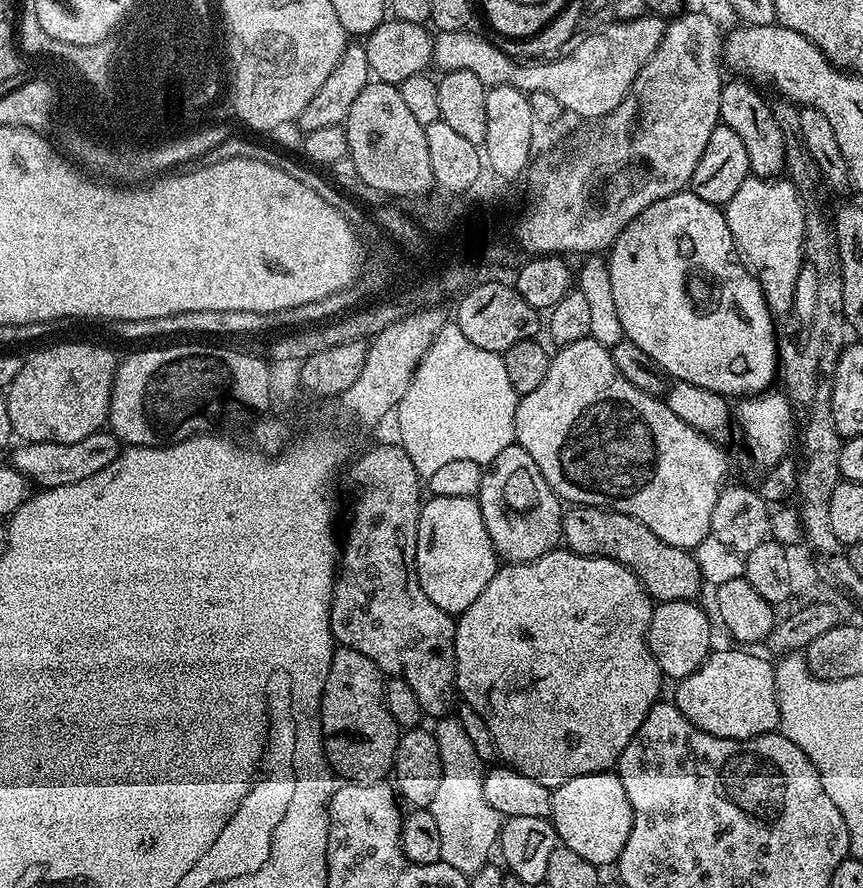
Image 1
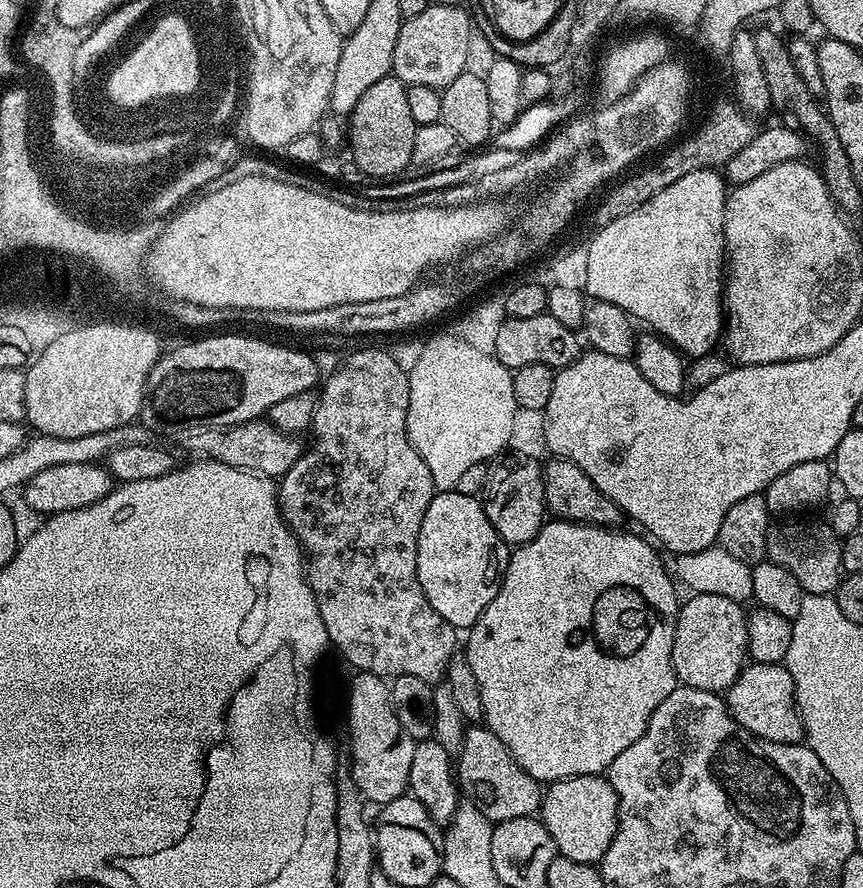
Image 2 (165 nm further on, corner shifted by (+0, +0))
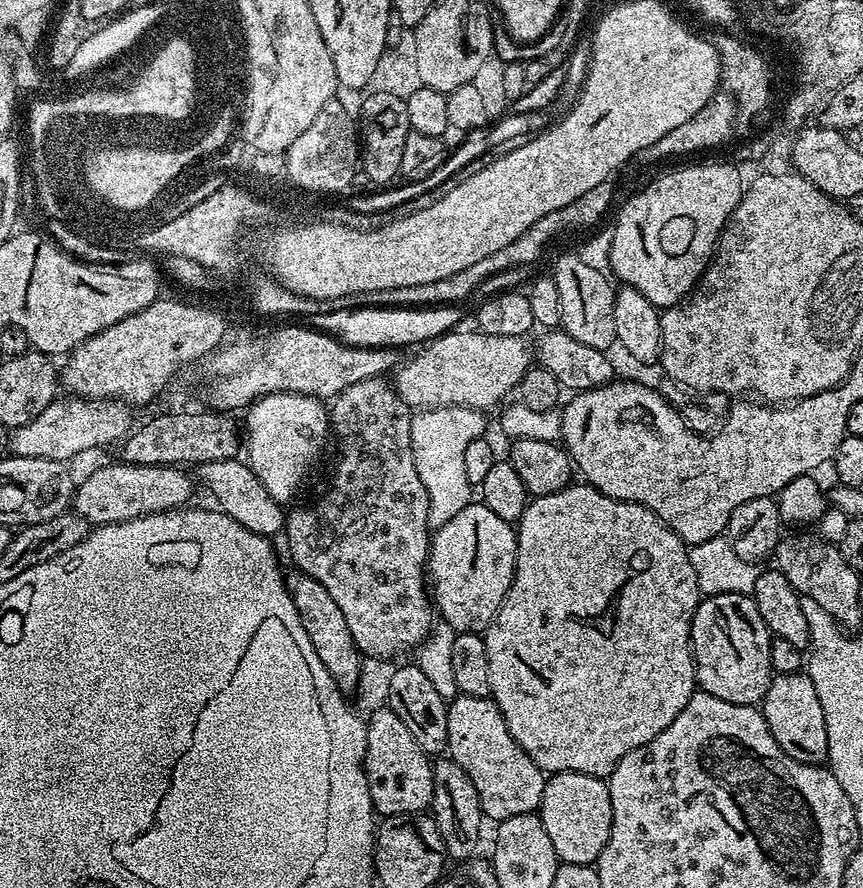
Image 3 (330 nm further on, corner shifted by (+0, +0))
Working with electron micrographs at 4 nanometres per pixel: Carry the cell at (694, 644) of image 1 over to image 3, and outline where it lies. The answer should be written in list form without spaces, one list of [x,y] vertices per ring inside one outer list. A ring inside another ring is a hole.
[[[704,596],[694,610],[690,638],[699,691],[735,704],[756,706],[763,701],[774,675],[770,662],[774,637],[766,622],[762,622],[762,614],[758,614],[751,596]]]

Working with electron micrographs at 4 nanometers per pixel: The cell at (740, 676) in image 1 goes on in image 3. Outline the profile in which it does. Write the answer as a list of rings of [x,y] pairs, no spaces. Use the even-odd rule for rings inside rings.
[[[803,671],[773,675],[762,701],[762,711],[766,726],[770,726],[770,734],[774,734],[774,742],[778,742],[790,758],[803,764],[823,765],[827,761],[826,714],[822,714],[822,702],[818,702],[814,682],[810,682]]]

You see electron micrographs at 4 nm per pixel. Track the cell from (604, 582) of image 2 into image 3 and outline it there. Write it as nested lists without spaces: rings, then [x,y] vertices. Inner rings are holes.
[[[573,482],[568,487],[552,494],[529,499],[516,528],[516,569],[510,582],[510,590],[505,594],[500,608],[488,623],[482,635],[486,646],[486,662],[490,670],[490,698],[502,710],[502,718],[518,746],[530,754],[530,758],[546,774],[577,772],[607,778],[614,766],[630,750],[647,746],[690,702],[698,690],[696,663],[692,657],[692,619],[694,610],[700,605],[702,593],[694,566],[690,566],[689,545],[674,534],[650,510],[641,504],[631,504],[625,500],[615,500],[602,494],[587,482]]]

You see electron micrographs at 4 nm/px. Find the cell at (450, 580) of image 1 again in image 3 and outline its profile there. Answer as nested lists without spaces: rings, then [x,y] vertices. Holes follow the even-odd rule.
[[[470,502],[431,533],[426,576],[439,619],[455,632],[483,633],[500,608],[516,569],[516,528],[482,502]]]

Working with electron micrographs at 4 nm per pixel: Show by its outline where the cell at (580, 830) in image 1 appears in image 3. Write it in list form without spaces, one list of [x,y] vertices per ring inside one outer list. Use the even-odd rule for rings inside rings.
[[[558,772],[549,775],[544,781],[538,815],[542,826],[546,826],[546,834],[550,834],[550,843],[561,864],[595,865],[610,838],[610,790],[601,777],[590,774]]]

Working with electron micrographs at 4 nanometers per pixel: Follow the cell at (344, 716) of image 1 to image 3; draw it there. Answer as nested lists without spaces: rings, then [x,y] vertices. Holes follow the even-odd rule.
[[[380,706],[366,720],[366,754],[364,773],[370,790],[373,809],[381,817],[397,816],[407,812],[424,812],[431,805],[434,794],[433,761],[429,753],[414,742],[410,730],[386,706]]]

